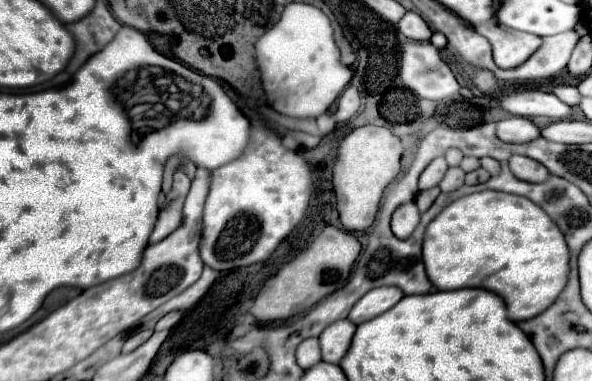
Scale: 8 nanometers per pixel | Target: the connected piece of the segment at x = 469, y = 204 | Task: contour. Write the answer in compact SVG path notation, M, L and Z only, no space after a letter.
M481 191L449 203L425 229L423 263L431 283L437 289L483 287L497 293L507 307L511 321L525 321L543 313L563 291L569 271L569 249L559 227L533 201L497 191Z

